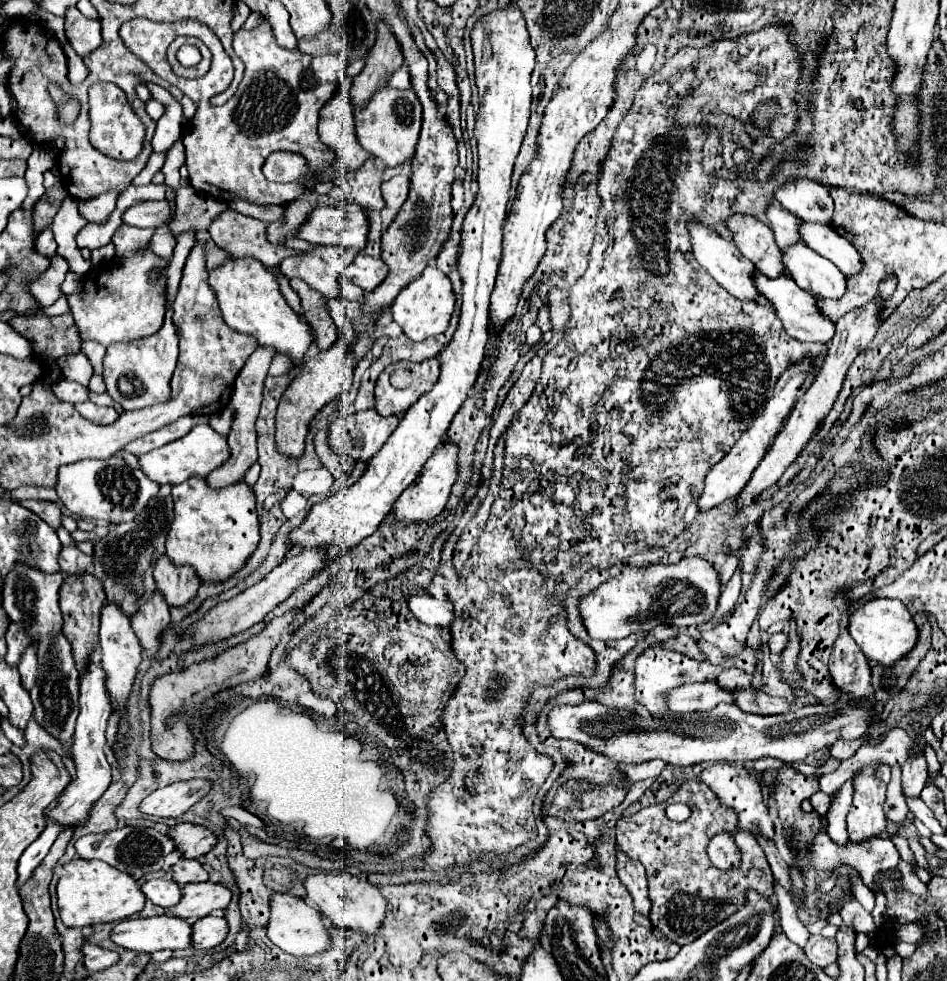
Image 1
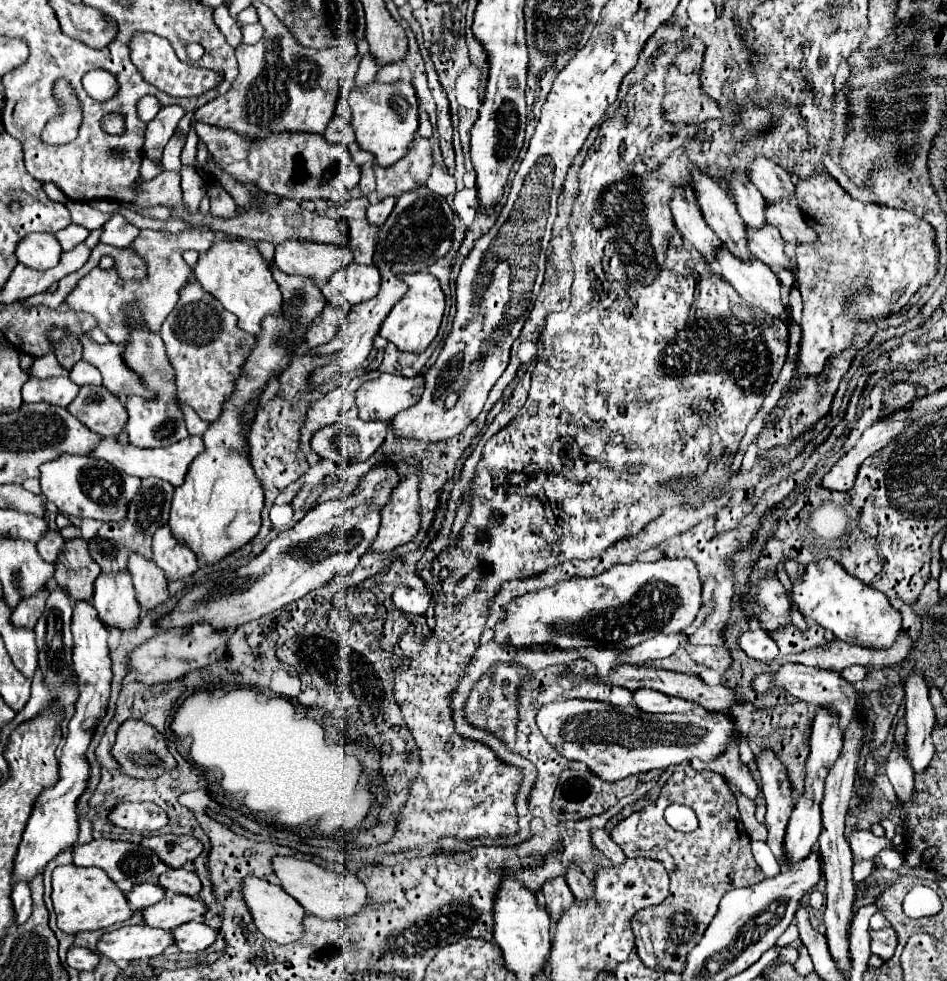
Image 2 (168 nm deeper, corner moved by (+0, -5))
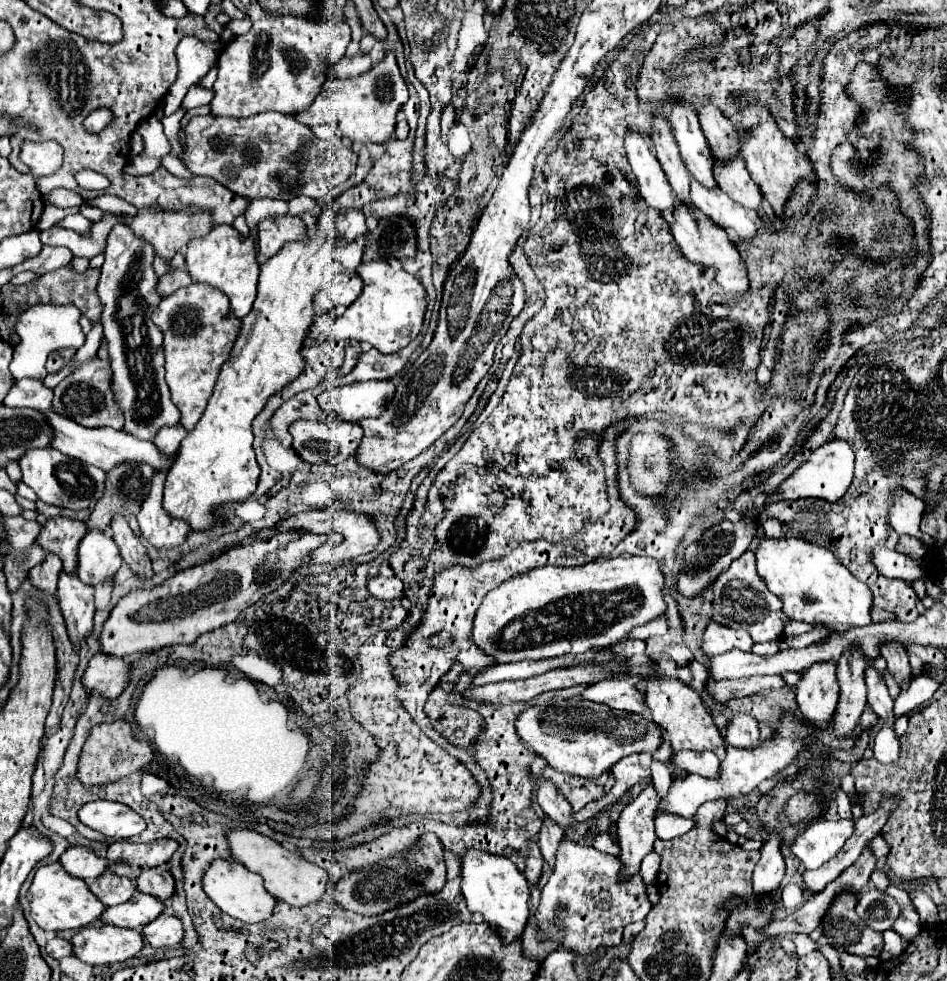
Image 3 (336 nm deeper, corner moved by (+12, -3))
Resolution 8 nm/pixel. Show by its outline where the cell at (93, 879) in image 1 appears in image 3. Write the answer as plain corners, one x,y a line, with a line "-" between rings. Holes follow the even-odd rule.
59,862
37,868
29,894
31,894
31,916
45,932
87,926
87,924
95,922
101,916
101,912
105,910
105,906
87,888
87,882
67,874

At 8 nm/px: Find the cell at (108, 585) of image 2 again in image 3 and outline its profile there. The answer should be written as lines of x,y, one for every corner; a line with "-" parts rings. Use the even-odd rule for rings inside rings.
89,530
77,548
77,576
85,584
99,584
107,578
115,578
121,566
119,548
113,538
101,530

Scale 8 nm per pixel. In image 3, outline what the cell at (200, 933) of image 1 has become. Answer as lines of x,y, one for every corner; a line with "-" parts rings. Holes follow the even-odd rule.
163,912
153,922
149,922
149,926
143,926
141,934
155,948
177,946
183,940
183,926
179,918

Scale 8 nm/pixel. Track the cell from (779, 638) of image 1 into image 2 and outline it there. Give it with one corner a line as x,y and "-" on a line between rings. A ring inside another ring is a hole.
749,630
745,634
741,634
739,638
739,646
755,660
763,660
767,664
771,664
777,654
779,654
779,646
773,638
769,638
767,632
763,630

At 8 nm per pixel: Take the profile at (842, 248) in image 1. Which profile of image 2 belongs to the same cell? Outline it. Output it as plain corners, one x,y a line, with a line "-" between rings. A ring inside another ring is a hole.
789,202
767,204
767,220
781,232
785,242
791,242
795,246
817,242
817,232
813,232
813,228
805,224
799,208

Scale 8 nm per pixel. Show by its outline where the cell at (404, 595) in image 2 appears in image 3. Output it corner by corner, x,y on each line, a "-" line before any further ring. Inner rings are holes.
373,576
367,582
367,590
379,600
397,600
403,596
403,582
397,576

